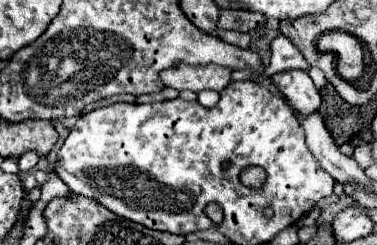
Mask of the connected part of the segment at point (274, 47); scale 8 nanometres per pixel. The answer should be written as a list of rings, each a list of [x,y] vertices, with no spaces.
[[[278,35],[276,39],[272,39],[270,42],[270,50],[270,65],[264,67],[262,77],[272,77],[276,73],[292,71],[292,69],[308,71],[306,59],[302,57],[302,53],[298,49],[294,49],[294,45],[284,35]]]

